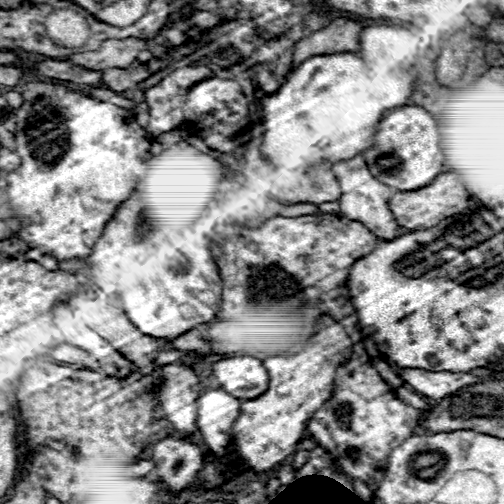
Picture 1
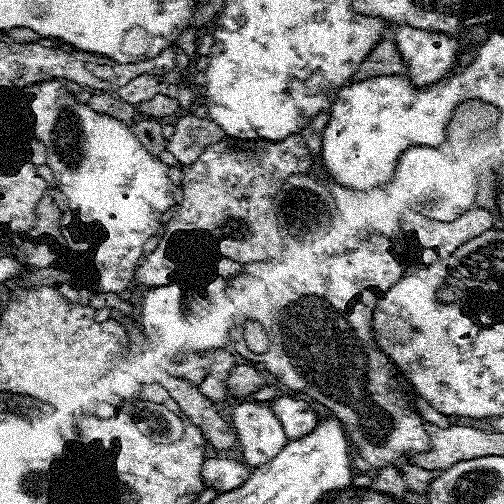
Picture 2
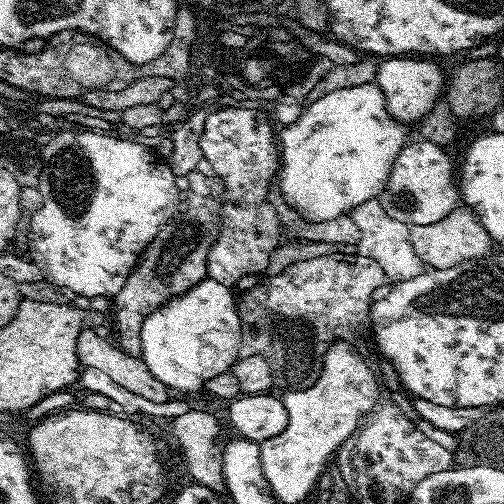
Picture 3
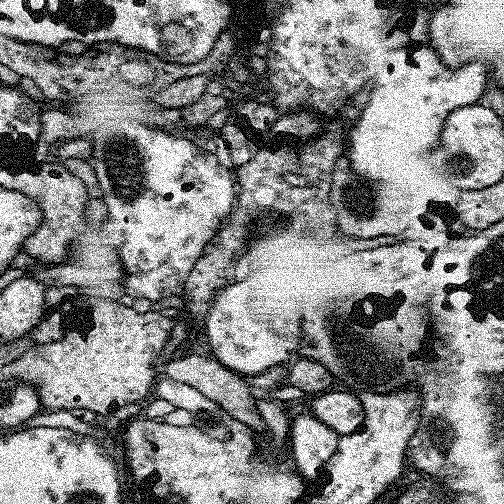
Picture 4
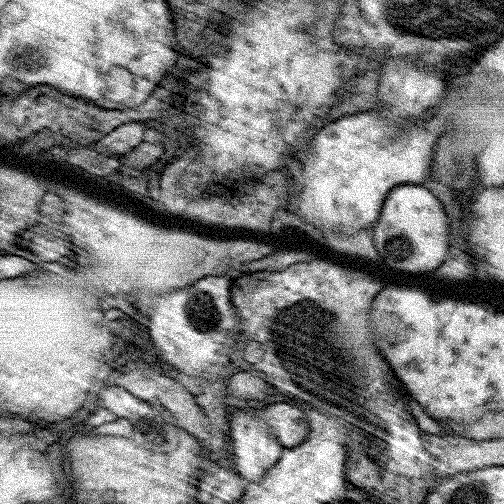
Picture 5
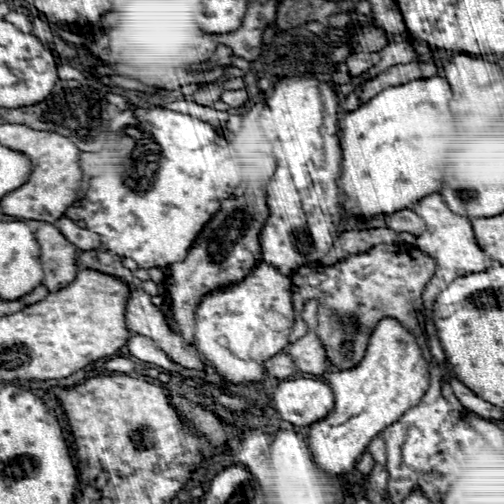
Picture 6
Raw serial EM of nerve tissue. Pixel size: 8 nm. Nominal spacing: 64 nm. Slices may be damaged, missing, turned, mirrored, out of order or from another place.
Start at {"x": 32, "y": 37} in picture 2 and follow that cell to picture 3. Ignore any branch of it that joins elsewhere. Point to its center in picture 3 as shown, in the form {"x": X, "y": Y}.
{"x": 35, "y": 45}

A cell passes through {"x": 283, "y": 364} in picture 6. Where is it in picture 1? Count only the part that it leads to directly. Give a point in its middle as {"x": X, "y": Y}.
{"x": 191, "y": 341}

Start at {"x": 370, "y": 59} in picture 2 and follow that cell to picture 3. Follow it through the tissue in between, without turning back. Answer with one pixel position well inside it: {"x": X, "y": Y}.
{"x": 344, "y": 75}

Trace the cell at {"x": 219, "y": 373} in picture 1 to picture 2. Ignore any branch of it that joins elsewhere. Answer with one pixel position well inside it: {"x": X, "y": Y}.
{"x": 297, "y": 418}

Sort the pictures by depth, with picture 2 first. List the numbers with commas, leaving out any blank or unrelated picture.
2, 5, 4, 1, 3, 6

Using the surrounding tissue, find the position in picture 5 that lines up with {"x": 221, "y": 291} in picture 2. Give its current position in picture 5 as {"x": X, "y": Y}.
{"x": 224, "y": 293}

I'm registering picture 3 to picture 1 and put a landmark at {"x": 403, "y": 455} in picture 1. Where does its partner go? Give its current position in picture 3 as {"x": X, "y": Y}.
{"x": 427, "y": 491}

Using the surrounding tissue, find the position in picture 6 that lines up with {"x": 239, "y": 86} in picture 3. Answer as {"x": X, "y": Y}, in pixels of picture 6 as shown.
{"x": 311, "y": 67}

